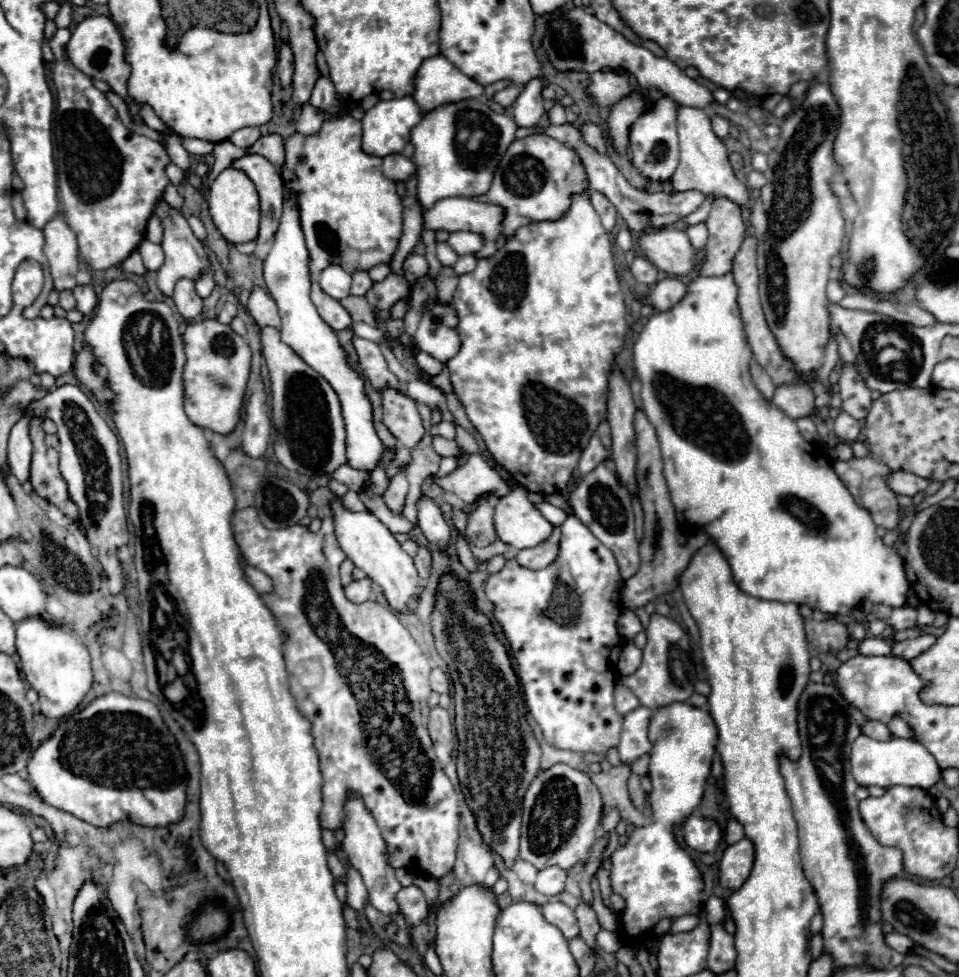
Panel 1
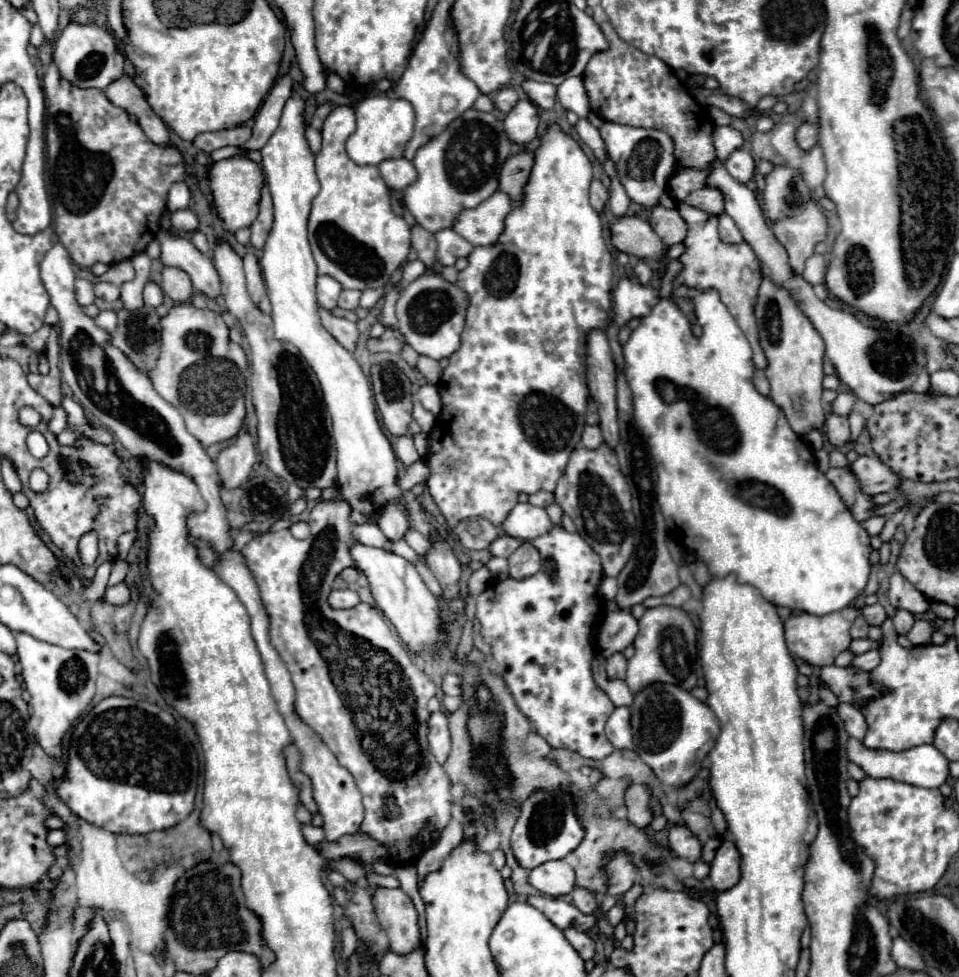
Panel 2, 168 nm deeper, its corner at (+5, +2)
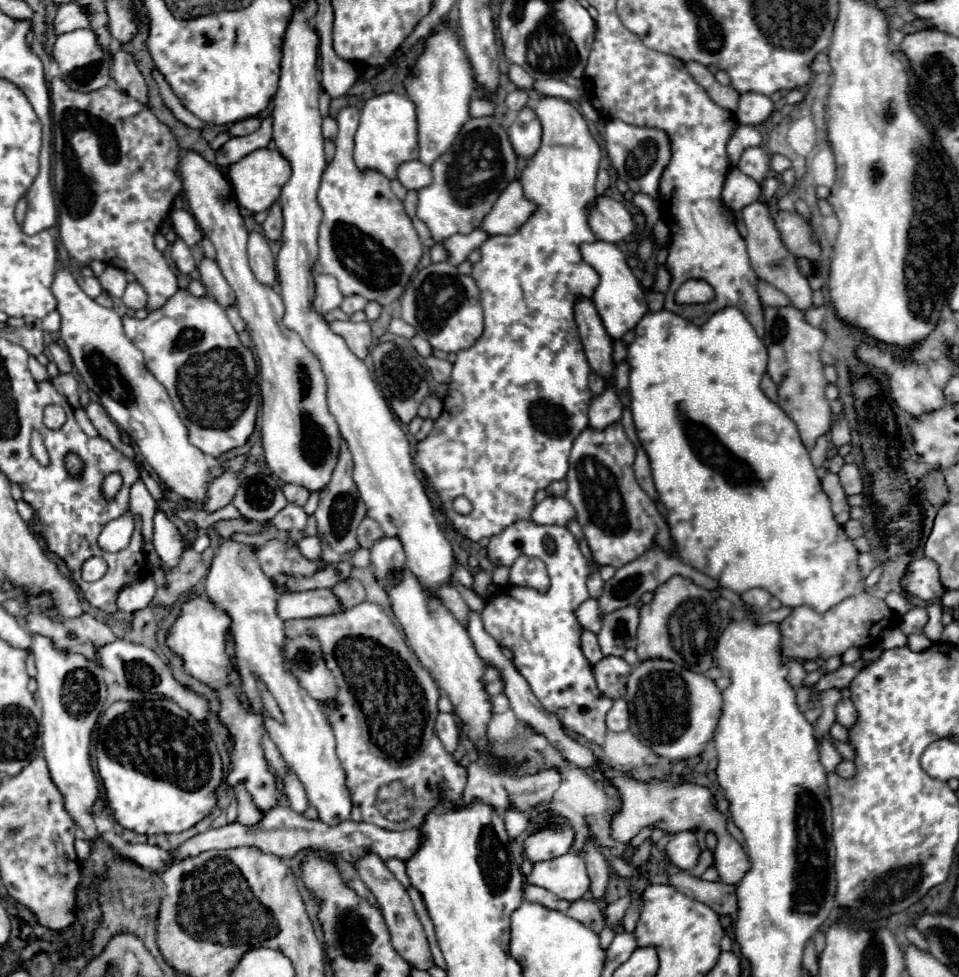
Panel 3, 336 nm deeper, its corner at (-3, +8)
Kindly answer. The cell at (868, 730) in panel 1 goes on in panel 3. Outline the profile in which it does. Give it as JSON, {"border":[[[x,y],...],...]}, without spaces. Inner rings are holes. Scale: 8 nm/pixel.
{"border":[[[846,696],[836,704],[836,722],[846,728],[854,726],[854,722],[856,722],[856,708],[854,708],[852,700]]]}

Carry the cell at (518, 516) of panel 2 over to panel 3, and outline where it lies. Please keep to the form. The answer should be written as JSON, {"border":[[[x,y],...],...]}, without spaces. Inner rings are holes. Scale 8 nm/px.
{"border":[[[554,496],[542,500],[532,512],[532,520],[536,524],[566,526],[574,518],[576,518],[576,510],[572,508],[572,504],[566,498],[554,498]]]}

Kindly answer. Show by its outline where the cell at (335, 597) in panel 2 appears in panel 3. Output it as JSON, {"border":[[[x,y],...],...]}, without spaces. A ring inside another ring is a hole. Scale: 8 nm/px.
{"border":[[[330,590],[308,592],[280,592],[276,600],[276,612],[280,620],[314,618],[338,612],[338,600]]]}

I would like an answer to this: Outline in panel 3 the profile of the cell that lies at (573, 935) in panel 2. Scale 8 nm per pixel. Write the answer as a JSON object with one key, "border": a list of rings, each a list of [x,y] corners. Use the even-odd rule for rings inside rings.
{"border":[[[580,898],[580,900],[572,902],[570,908],[564,914],[574,918],[574,920],[578,920],[578,922],[582,922],[584,926],[592,928],[594,932],[600,932],[604,928],[604,924],[606,924],[604,914],[596,906],[596,902],[594,900],[586,900],[586,898]]]}

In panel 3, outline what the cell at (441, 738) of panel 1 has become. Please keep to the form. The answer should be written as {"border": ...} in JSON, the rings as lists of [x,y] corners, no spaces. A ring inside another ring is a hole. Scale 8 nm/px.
{"border":[[[438,714],[438,718],[436,718],[436,734],[442,740],[444,748],[452,754],[456,750],[456,746],[458,746],[458,736],[460,736],[454,714]]]}

